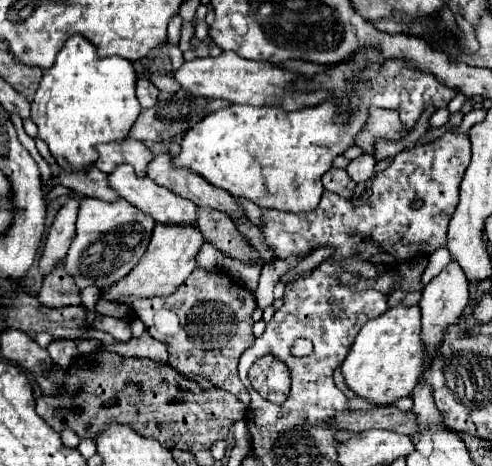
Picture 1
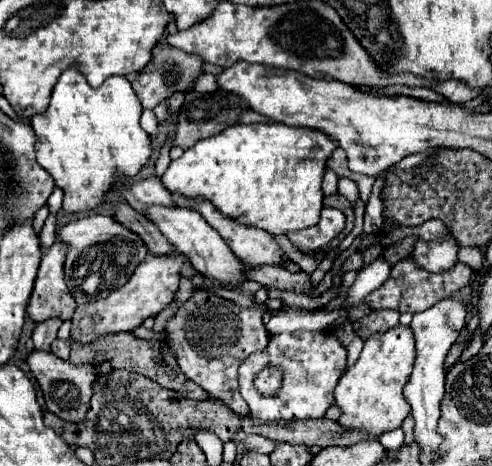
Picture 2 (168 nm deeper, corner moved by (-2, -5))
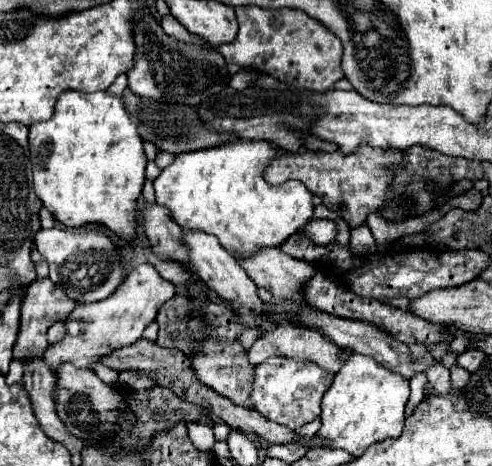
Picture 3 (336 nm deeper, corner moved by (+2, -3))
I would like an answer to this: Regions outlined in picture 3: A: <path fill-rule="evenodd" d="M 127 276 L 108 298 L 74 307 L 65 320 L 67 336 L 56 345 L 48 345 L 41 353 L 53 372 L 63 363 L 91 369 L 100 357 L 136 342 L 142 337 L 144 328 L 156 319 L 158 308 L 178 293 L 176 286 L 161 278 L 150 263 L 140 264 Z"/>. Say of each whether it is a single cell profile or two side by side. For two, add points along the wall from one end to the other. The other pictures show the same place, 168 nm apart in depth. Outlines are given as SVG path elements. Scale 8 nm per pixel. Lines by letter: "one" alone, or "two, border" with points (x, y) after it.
A: one

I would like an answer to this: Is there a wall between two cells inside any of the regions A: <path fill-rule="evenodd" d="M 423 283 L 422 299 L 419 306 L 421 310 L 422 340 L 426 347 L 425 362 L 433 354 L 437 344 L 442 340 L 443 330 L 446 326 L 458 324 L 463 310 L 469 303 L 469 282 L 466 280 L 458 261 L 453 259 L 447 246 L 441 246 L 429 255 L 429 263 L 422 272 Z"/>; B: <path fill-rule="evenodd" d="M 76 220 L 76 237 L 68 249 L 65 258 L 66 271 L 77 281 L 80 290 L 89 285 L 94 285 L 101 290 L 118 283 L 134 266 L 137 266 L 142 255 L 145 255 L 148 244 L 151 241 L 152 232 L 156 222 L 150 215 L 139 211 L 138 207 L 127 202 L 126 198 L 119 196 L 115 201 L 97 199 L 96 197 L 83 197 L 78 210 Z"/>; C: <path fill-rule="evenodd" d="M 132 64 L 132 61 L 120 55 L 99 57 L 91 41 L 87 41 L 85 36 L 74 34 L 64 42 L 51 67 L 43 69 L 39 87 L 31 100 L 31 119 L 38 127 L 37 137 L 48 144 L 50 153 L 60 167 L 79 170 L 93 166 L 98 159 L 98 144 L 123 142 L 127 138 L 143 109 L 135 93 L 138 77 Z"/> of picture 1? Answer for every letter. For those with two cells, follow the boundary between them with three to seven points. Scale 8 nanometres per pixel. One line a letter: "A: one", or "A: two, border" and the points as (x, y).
A: two, border (452, 257), (438, 272), (423, 286)
B: one
C: one

